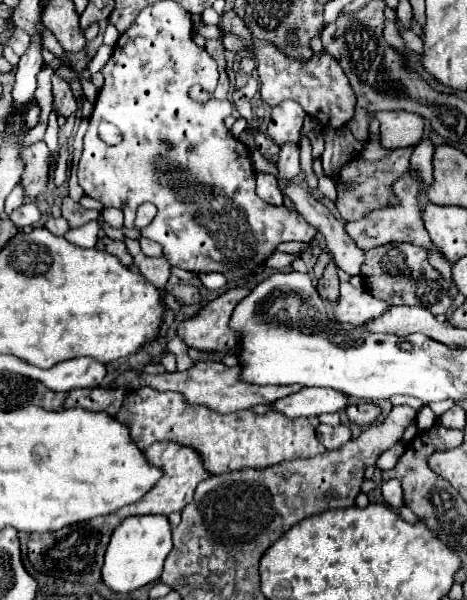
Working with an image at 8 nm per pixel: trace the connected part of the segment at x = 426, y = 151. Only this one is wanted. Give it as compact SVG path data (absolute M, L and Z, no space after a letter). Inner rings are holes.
M424 140L424 142L416 144L414 152L410 156L410 170L392 184L396 204L388 204L386 208L372 210L368 216L346 224L346 230L348 230L348 234L352 236L352 240L358 248L368 250L368 248L384 246L384 244L408 242L408 244L424 248L426 252L440 252L440 248L436 244L432 244L432 240L430 240L430 236L428 236L428 232L422 224L420 206L418 206L420 190L428 190L428 186L432 184L432 156L434 156L434 146L432 146L430 140Z

